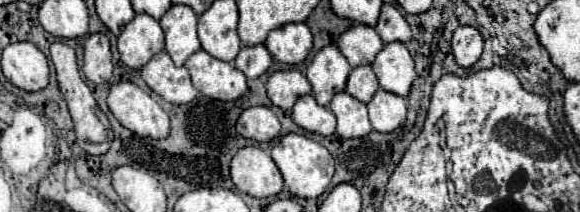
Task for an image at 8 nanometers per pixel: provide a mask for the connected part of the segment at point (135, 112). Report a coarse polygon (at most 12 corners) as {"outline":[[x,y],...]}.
{"outline":[[133,82],[111,84],[113,116],[137,136],[165,138],[169,116]]}

